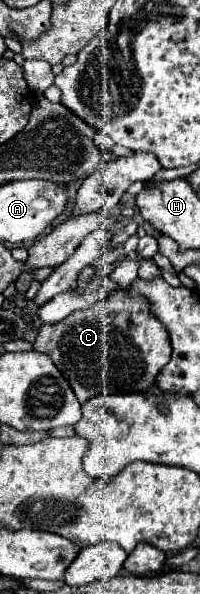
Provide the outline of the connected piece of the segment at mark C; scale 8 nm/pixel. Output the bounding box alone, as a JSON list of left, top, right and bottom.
[33,294,171,402]

